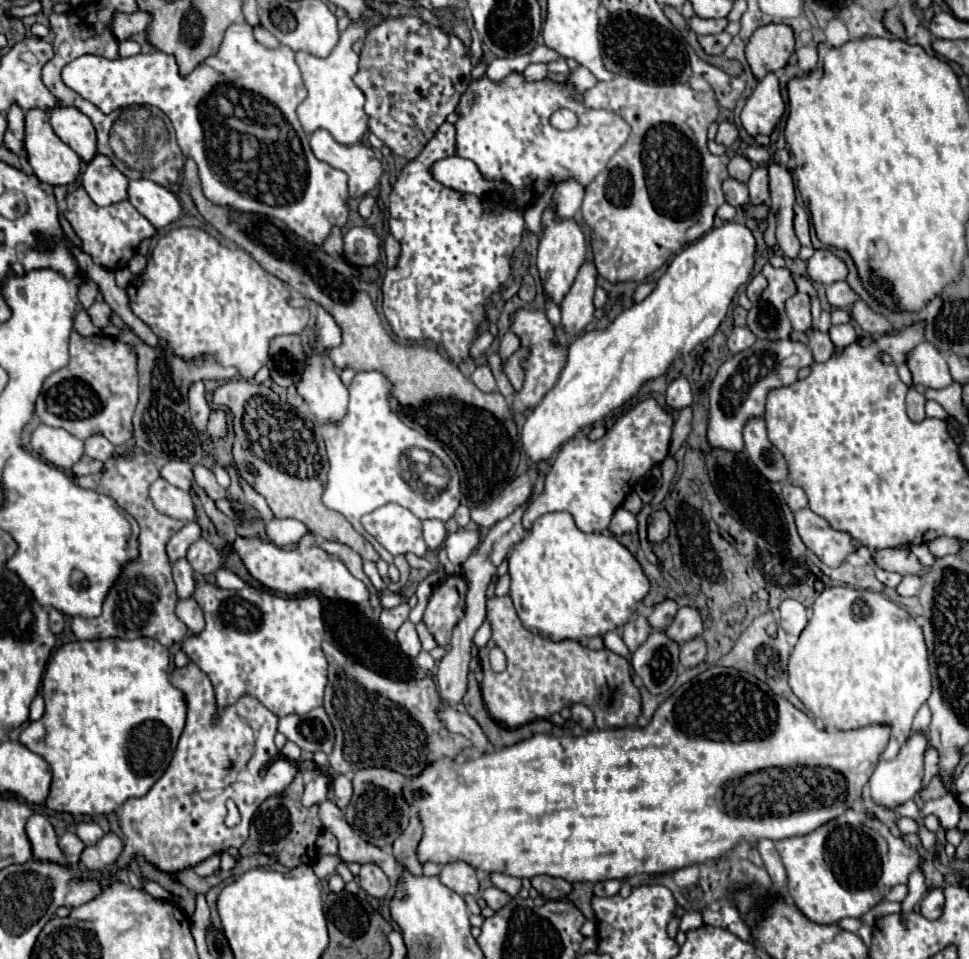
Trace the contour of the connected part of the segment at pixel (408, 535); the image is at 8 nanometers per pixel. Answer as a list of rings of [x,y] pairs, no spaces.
[[[386,504],[362,518],[362,526],[372,534],[392,556],[414,552],[426,554],[422,538],[422,522],[398,504]]]

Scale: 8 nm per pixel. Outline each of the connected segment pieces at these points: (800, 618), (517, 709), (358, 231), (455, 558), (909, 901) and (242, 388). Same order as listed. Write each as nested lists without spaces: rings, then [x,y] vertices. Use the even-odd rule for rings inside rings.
[[[784,600],[780,604],[780,626],[788,632],[798,636],[806,626],[806,608],[798,600]]]
[[[510,596],[488,598],[488,620],[492,624],[492,638],[488,646],[480,650],[480,664],[484,670],[484,680],[480,686],[486,708],[496,722],[516,728],[538,718],[550,718],[564,706],[582,702],[594,712],[598,728],[604,728],[604,724],[610,728],[636,724],[642,714],[642,698],[640,690],[632,684],[630,664],[626,658],[608,648],[590,650],[576,640],[552,642],[526,630],[512,606]],[[490,646],[498,646],[506,654],[508,666],[500,674],[490,668]]]
[[[352,228],[344,234],[344,258],[354,266],[372,266],[380,258],[380,238],[372,228]]]
[[[458,530],[446,538],[446,552],[450,562],[462,564],[478,544],[478,530]]]
[[[918,868],[912,876],[910,876],[910,882],[908,882],[908,896],[904,898],[902,902],[902,912],[910,912],[914,908],[916,902],[920,902],[926,894],[926,884],[924,884],[924,874],[922,870]]]
[[[228,380],[214,392],[214,404],[234,412],[234,464],[240,476],[260,492],[276,518],[296,518],[310,532],[354,548],[364,560],[378,562],[374,548],[338,512],[322,504],[322,490],[328,476],[328,458],[322,438],[316,436],[314,418],[308,410],[280,402],[278,394],[252,380]]]

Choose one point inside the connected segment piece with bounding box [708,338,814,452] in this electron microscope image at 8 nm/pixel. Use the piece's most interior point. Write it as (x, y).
(738, 392)

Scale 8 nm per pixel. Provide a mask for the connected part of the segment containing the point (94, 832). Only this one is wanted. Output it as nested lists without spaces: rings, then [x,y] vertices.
[[[80,822],[76,834],[78,834],[78,838],[80,838],[86,846],[92,846],[92,844],[96,844],[96,842],[104,836],[104,830],[102,830],[96,822]]]

